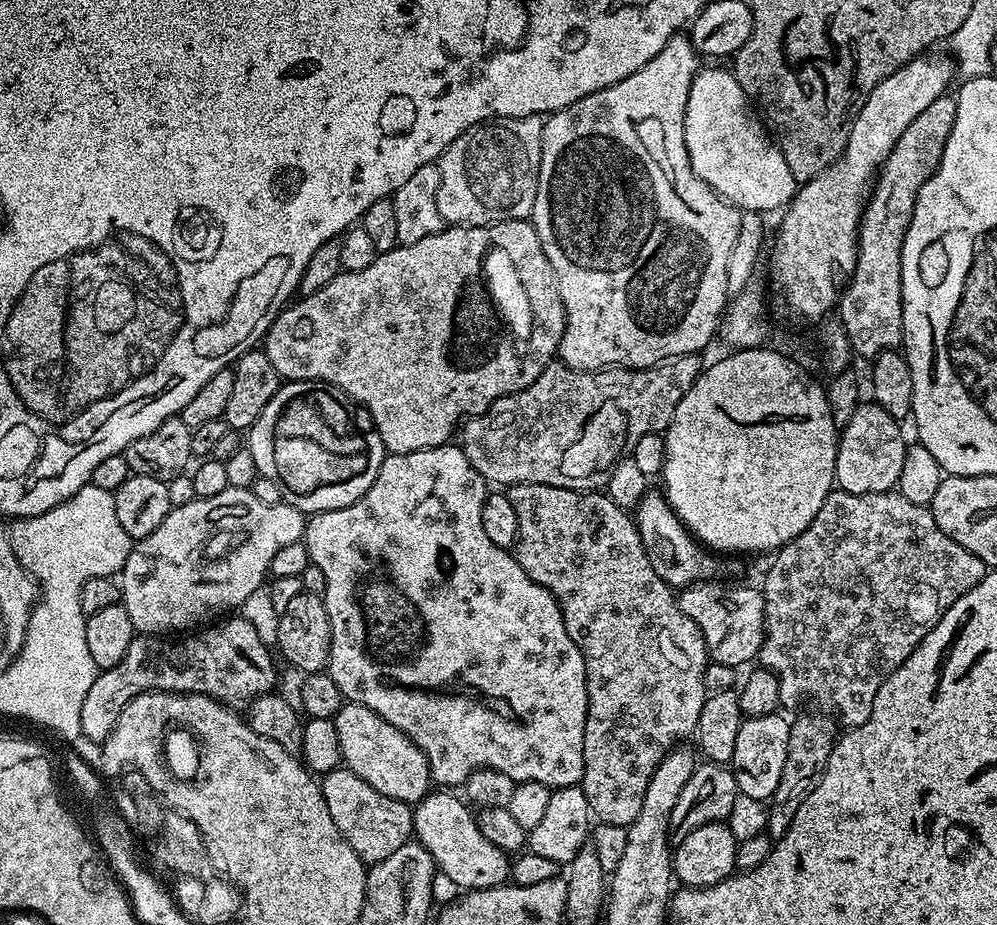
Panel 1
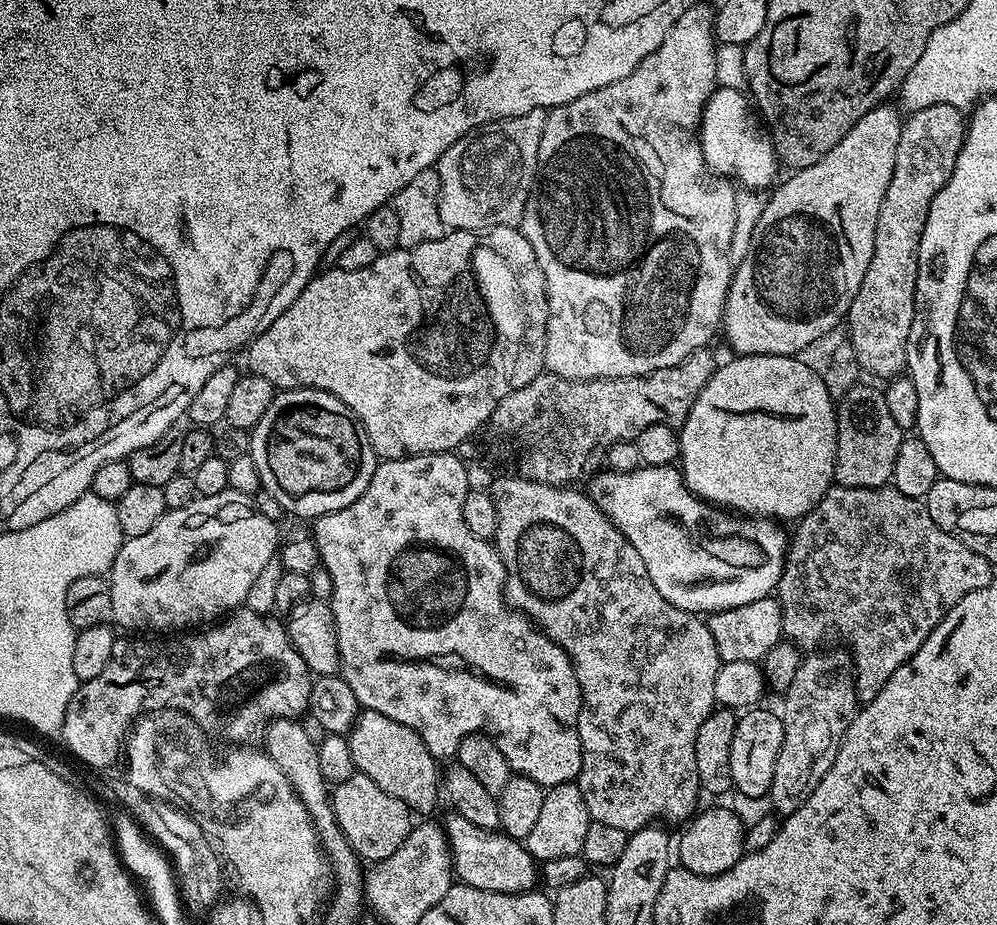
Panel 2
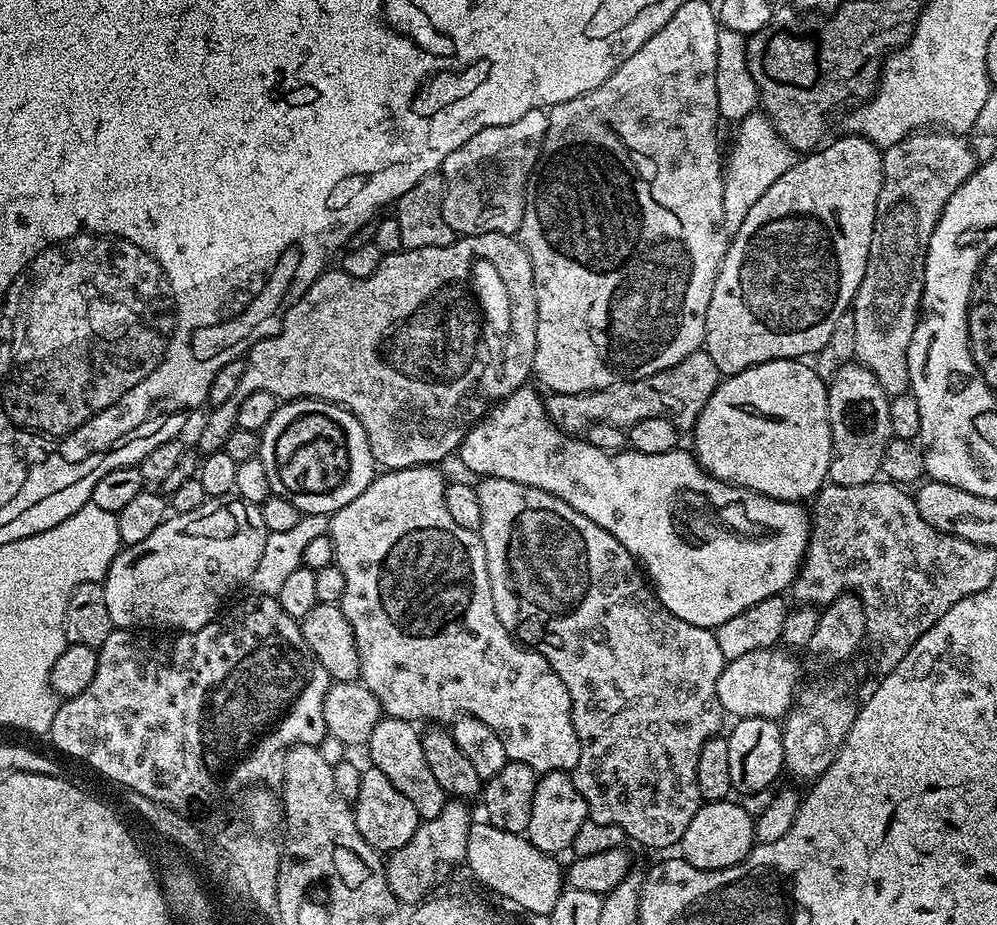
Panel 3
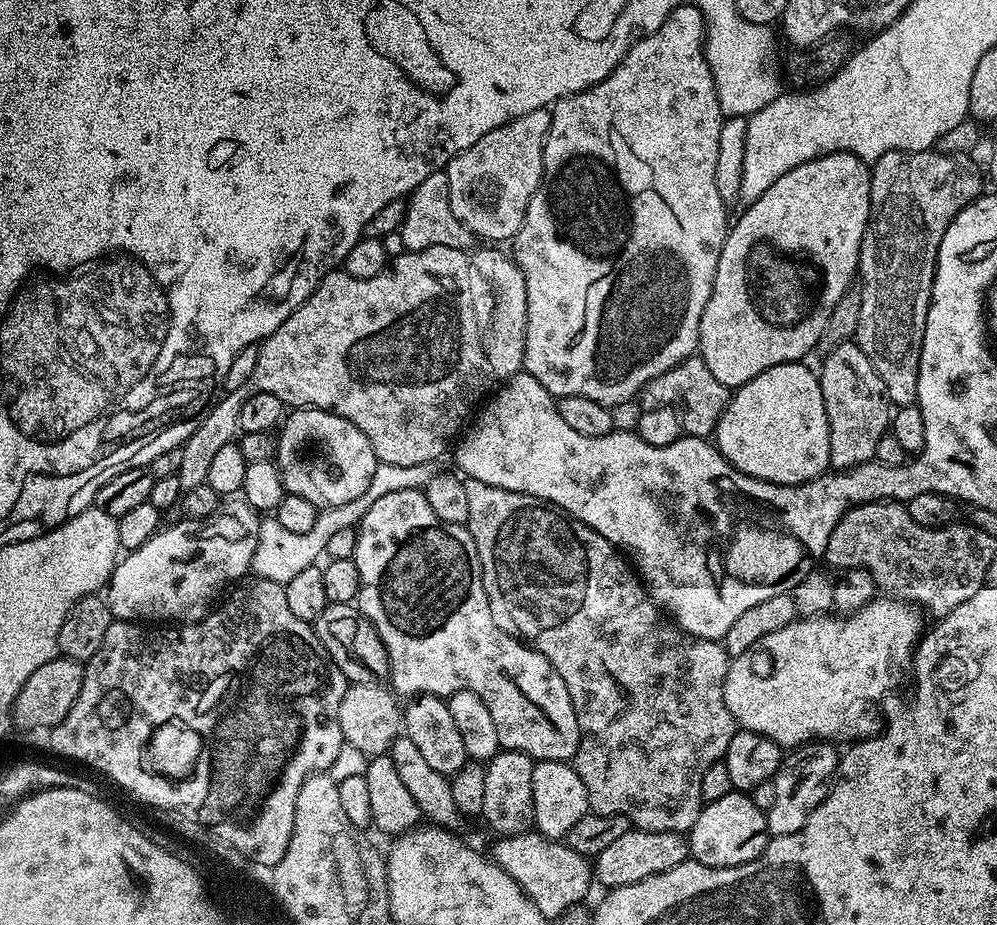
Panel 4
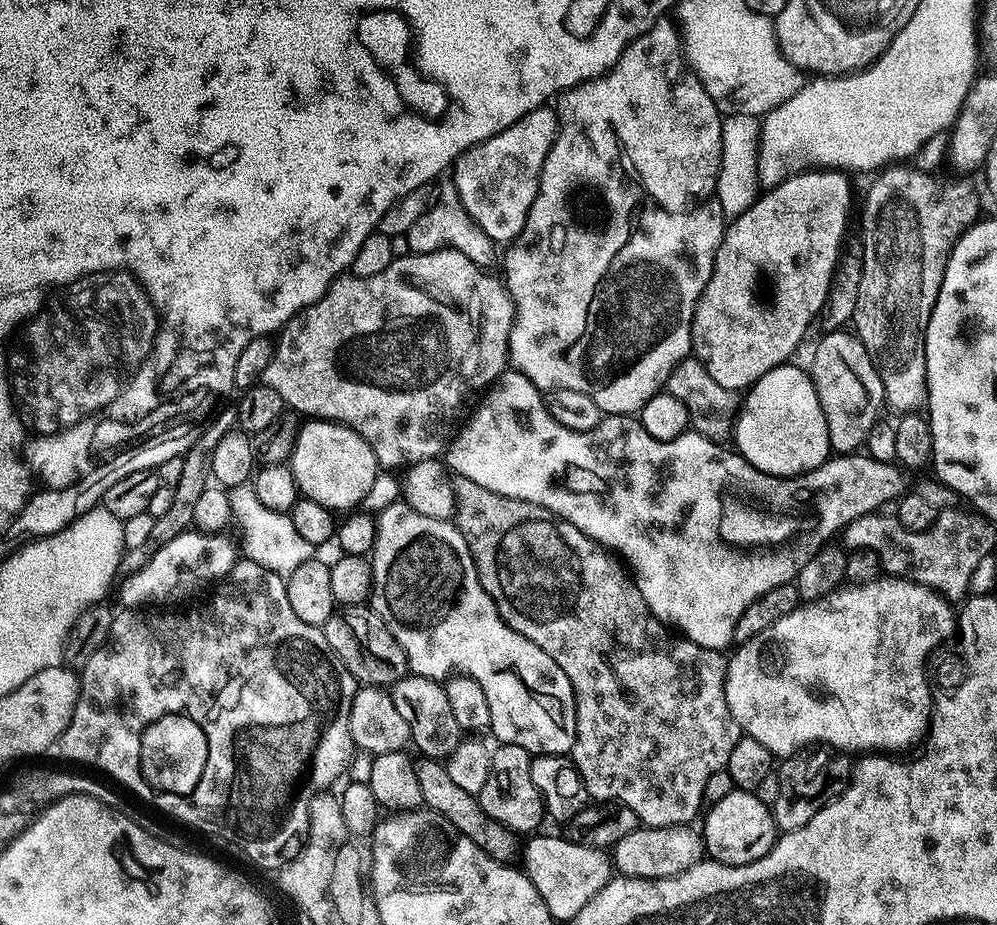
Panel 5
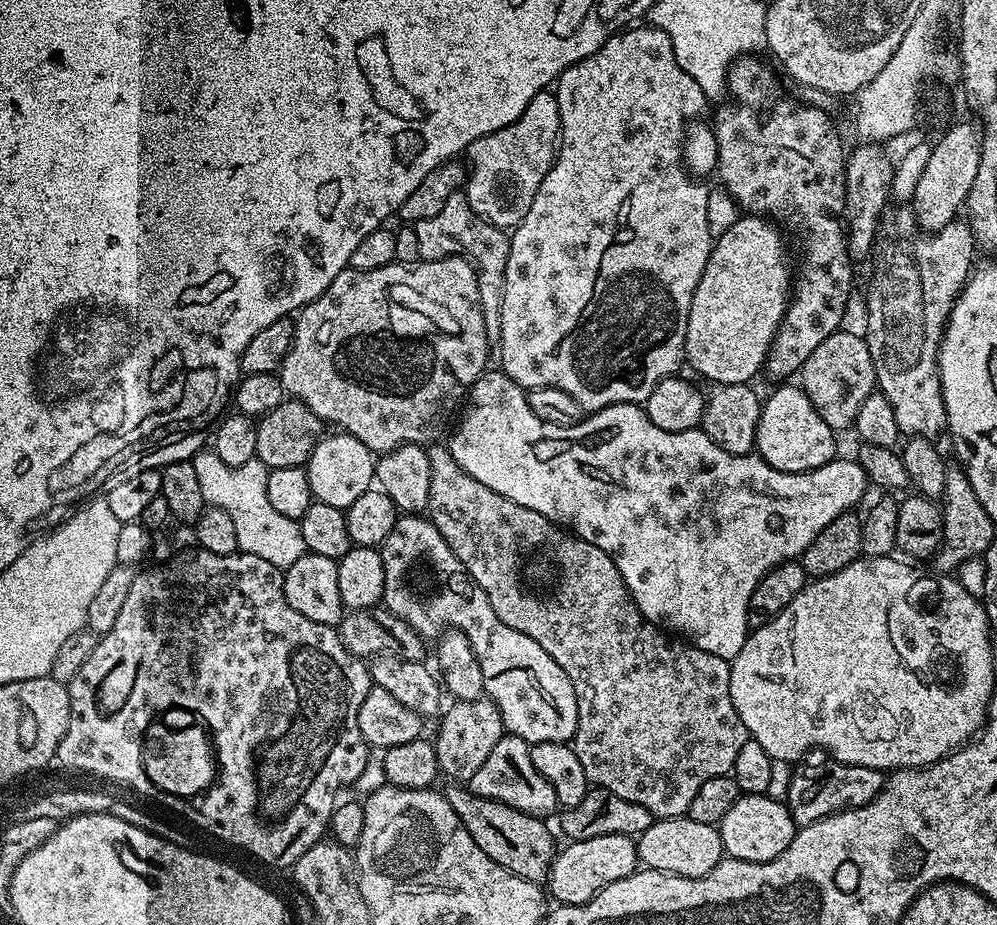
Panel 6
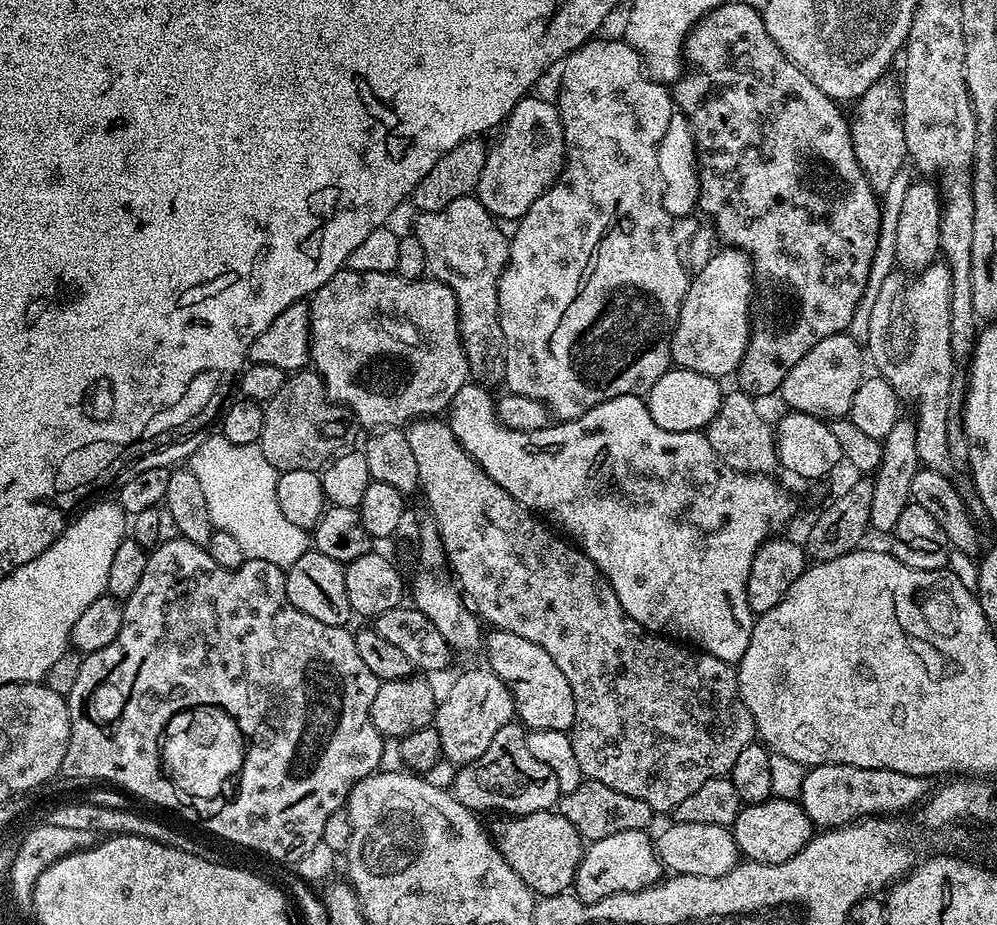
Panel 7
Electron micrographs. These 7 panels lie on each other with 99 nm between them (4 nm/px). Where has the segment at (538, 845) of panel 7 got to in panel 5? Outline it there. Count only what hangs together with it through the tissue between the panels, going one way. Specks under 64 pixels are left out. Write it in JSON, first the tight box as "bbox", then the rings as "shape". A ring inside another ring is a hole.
{"bbox":[416,759,522,865],"shape":[[[421,759],[416,767],[416,773],[419,785],[422,786],[424,804],[438,814],[442,814],[458,831],[466,834],[470,842],[474,842],[483,848],[486,854],[490,854],[495,860],[501,860],[506,865],[511,865],[515,861],[512,859],[521,855],[522,840],[515,829],[507,828],[497,820],[491,820],[482,810],[479,799],[473,793],[454,786],[447,767],[441,761]]]}

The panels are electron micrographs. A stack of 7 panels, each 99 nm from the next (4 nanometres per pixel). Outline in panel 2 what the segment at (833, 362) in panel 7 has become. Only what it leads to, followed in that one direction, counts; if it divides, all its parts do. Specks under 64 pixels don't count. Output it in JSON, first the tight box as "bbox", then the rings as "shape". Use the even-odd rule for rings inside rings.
{"bbox":[835,382,902,488],"shape":[[[857,382],[848,392],[839,397],[836,404],[836,474],[835,483],[841,488],[883,488],[892,479],[894,462],[902,439],[902,430],[898,422],[886,410],[886,398],[879,387]]]}

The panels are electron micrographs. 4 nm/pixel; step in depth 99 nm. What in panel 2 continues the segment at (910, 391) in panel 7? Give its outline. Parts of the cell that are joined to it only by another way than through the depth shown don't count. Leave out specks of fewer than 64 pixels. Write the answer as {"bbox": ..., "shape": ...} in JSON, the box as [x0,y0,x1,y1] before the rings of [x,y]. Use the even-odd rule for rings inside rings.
{"bbox":[846,104,965,382],"shape":[[[945,104],[926,106],[922,110],[911,113],[900,125],[898,154],[894,158],[894,174],[890,178],[890,186],[886,186],[886,198],[882,198],[882,210],[878,210],[878,226],[874,230],[874,254],[870,258],[866,278],[862,278],[862,286],[858,286],[858,294],[854,294],[854,302],[848,307],[846,317],[846,331],[857,365],[863,371],[865,368],[870,375],[877,376],[880,382],[887,382],[893,376],[901,375],[908,367],[910,326],[916,317],[918,246],[922,238],[922,230],[926,226],[930,202],[934,202],[938,190],[946,186],[958,162],[960,147],[964,144],[965,131],[965,113],[959,108]]]}

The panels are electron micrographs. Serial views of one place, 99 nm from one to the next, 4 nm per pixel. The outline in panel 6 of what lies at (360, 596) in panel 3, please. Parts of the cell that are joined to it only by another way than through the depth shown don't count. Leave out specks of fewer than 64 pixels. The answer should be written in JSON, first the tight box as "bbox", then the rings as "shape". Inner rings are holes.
{"bbox":[380,514,578,746],"shape":[[[420,514],[401,515],[380,548],[380,557],[384,559],[386,566],[383,607],[402,618],[421,638],[438,638],[450,628],[466,634],[482,670],[484,696],[498,706],[507,735],[522,738],[530,746],[538,742],[562,744],[575,737],[578,702],[574,686],[570,686],[570,678],[566,678],[566,670],[562,670],[562,666],[558,666],[558,662],[554,662],[554,658],[550,658],[550,654],[546,654],[546,650],[542,650],[542,646],[538,646],[534,638],[522,634],[522,630],[506,626],[506,622],[502,622],[502,618],[494,614],[494,606],[490,606],[486,590],[482,590],[482,586],[478,586],[466,571],[464,564],[458,562],[454,550],[450,550],[446,538],[438,534],[431,519]]]}

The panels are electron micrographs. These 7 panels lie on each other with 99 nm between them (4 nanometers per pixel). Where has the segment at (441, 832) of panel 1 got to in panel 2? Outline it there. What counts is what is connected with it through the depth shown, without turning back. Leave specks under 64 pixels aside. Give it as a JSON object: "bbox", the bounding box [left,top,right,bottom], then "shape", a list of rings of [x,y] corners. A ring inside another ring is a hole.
{"bbox":[446,816,538,894],"shape":[[[461,816],[449,817],[446,823],[448,849],[452,851],[452,867],[459,883],[500,894],[531,892],[537,887],[538,862],[521,841],[499,830],[474,826],[474,822],[466,822]]]}

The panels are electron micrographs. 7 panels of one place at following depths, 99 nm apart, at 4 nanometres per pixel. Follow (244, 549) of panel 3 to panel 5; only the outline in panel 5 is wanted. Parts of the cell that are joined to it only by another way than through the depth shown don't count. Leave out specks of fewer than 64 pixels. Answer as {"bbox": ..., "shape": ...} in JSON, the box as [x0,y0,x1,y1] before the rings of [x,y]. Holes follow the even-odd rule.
{"bbox":[120,530,238,606],"shape":[[[189,530],[178,534],[178,538],[159,545],[146,566],[124,578],[125,581],[120,586],[121,605],[164,606],[167,605],[164,604],[167,600],[180,600],[203,584],[211,585],[222,580],[238,559],[237,545],[233,541],[232,545],[226,537],[224,534]]]}

